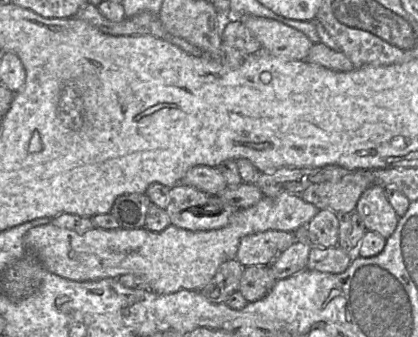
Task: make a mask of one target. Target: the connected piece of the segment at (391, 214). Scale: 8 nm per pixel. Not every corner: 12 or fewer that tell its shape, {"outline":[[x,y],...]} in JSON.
{"outline":[[385,188],[364,191],[355,211],[367,231],[385,239],[400,218]]}

